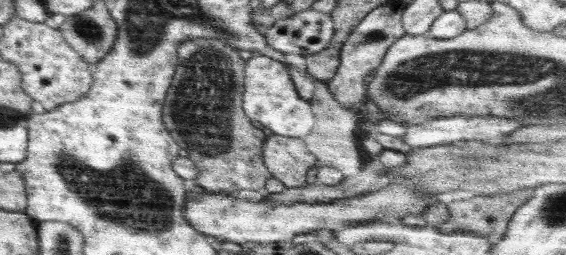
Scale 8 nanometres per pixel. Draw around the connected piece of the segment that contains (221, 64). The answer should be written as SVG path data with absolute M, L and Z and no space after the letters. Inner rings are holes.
M211 38L183 41L177 51L177 75L173 77L173 83L163 103L163 125L179 148L187 151L187 158L193 161L198 172L194 179L195 185L203 187L205 191L226 193L236 189L263 189L267 180L272 178L263 164L263 144L267 138L263 130L253 126L241 109L246 61L239 56L237 49Z

